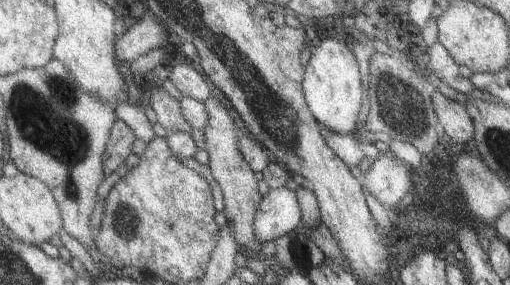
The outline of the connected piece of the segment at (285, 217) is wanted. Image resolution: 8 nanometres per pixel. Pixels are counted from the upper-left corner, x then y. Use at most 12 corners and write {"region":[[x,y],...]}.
{"region":[[284,186],[263,199],[256,220],[263,244],[298,233],[304,210]]}

